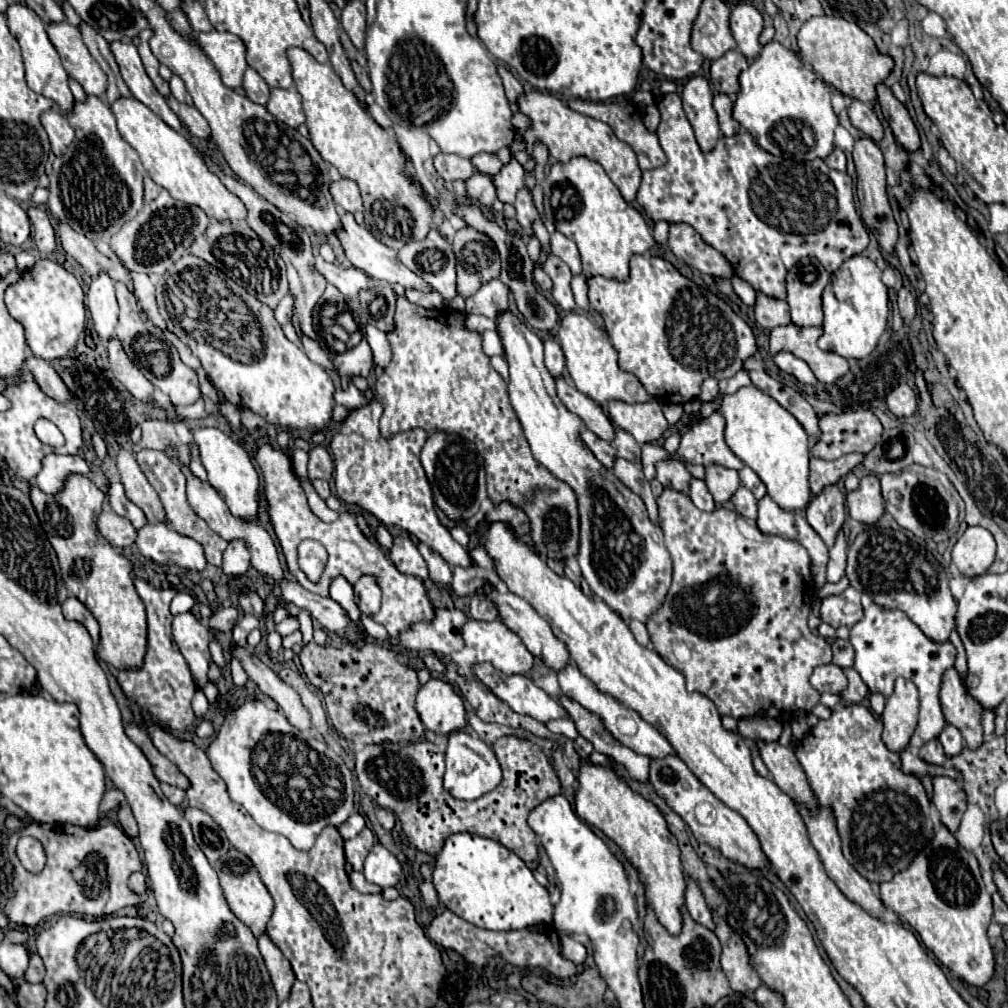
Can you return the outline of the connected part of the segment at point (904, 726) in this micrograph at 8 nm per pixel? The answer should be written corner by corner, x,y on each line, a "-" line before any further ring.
906,679
896,681
894,693
886,699
882,723
882,741
890,751
902,753
918,723
918,695
914,683
908,683

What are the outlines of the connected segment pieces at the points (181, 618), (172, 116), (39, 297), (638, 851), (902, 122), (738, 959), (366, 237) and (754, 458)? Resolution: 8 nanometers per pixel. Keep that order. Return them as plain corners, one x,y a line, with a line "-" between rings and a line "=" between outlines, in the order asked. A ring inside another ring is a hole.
184,613
176,615
172,621
172,639
178,645
184,659
188,661
196,683
204,687
208,683
206,671
210,663
210,631
200,623
200,619
194,613
=
114,41
114,43
110,43
110,49
116,55
116,63
120,65
120,73
124,77
128,89
132,91
132,95
140,103
144,103
146,107
150,107
166,125
170,125
174,131
184,133
188,137
188,133
186,133
182,121
178,119
178,115
168,107
166,99
156,91
154,83
146,75
136,45
=
40,259
36,267
24,273
16,285
10,285
6,289
4,303
12,319
24,327
26,343
32,355
44,361
66,357
84,331
84,291
78,279
52,259
=
578,737
574,741
576,753
582,757
578,771
578,791
576,791
576,813
588,825
594,825
604,835
608,835
624,853
624,857
636,867
640,883
644,885
646,905
654,909
656,919
666,927
670,935
680,935
682,931
682,905
686,891
686,877
680,867
680,849
674,835
668,831
664,817
656,805
640,799
624,781
616,779
610,769
588,763
592,745
=
878,83
876,93
878,93
878,103
882,107
882,115
890,123
896,141
904,149
916,151
920,147
920,137
908,109
894,97
894,93
884,83
=
724,917
716,923
716,937
722,943
722,969
730,981
732,991
740,995
752,995
762,983
756,971
748,963
748,951
744,951
742,939
724,923
=
342,213
342,231
338,235
344,251
346,251
346,257
350,259
350,263
358,269
362,269
366,275
370,275
372,279
378,279
378,281
388,281
388,283
398,283
402,285
404,289
416,289
416,291
434,291
432,285
428,285
422,277
418,277
416,273
412,273
408,267
404,267
398,259
396,259
396,251
386,247
384,243
380,243
366,227
360,227
352,215
348,213
=
754,385
742,387
734,395
724,395
720,403
720,413
726,419
726,445
744,465
748,465
762,479
762,483
768,489
768,495
780,505
780,509
804,509
810,501
810,449
808,435
796,421
796,417
790,415
780,403
776,403
770,395
756,389

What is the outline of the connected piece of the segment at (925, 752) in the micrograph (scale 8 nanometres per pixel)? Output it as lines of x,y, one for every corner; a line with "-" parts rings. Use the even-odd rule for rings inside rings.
932,739
930,743
926,743
926,745
918,751
918,757
924,759
926,763
930,763
930,765
942,765
942,763
946,761
944,749
940,747
940,741
938,741
938,739

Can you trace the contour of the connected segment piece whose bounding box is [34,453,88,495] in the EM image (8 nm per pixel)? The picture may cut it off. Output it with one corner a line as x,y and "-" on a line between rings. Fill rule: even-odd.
46,455
42,471
36,475
36,485
40,491
46,495
56,495
64,489
66,477
72,473
88,475
88,465
82,457
72,457
72,455

